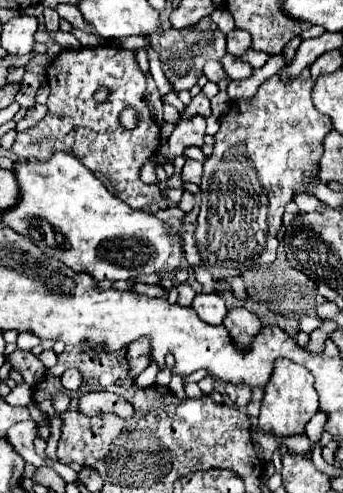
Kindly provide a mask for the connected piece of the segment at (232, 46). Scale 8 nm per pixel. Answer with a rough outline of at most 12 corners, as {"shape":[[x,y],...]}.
{"shape":[[234,28],[226,35],[227,51],[242,56],[250,48],[250,34]]}

